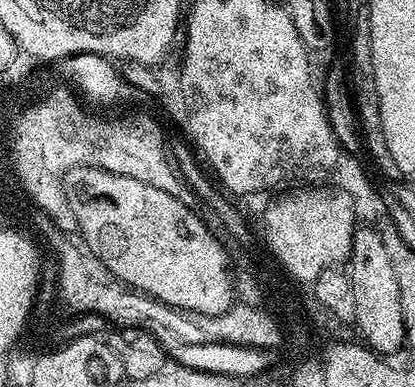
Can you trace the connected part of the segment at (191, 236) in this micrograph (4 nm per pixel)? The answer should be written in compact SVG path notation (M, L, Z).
M82 167L70 169L67 173L65 178L65 198L66 197L67 205L71 208L68 209L70 216L75 217L79 224L78 236L81 238L82 244L90 249L93 256L101 259L101 263L105 263L105 267L109 267L109 271L113 271L113 275L117 275L117 279L121 279L124 285L138 292L145 293L147 296L171 306L172 309L186 311L191 315L203 314L205 316L215 316L230 310L233 302L236 300L237 292L236 282L234 280L231 281L231 269L227 266L229 253L206 229L206 225L202 222L202 219L193 211L189 211L189 207L185 203L177 203L177 199L173 199L173 195L165 195L165 191L157 190L147 183L141 183L138 179L113 174L109 172L109 170L84 169Z

